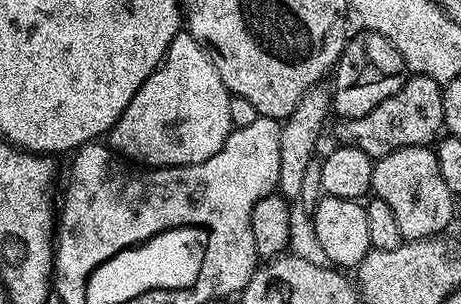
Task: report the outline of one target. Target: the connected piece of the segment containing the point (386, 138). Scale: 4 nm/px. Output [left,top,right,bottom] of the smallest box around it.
[338,74,444,161]

